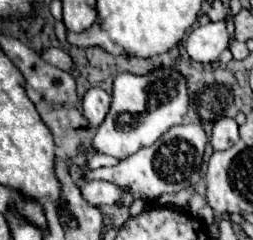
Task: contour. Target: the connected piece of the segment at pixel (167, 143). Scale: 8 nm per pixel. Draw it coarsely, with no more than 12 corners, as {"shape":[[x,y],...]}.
{"shape":[[179,124],[153,146],[85,172],[121,188],[119,206],[201,178],[207,136]]}

